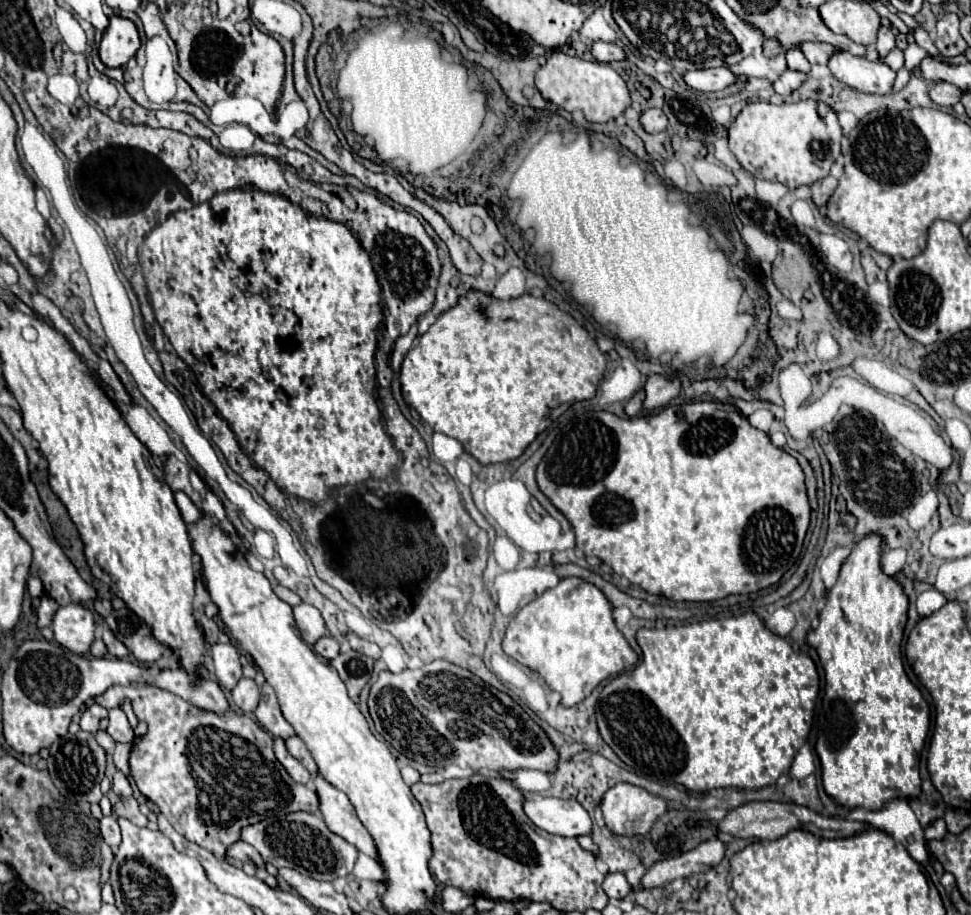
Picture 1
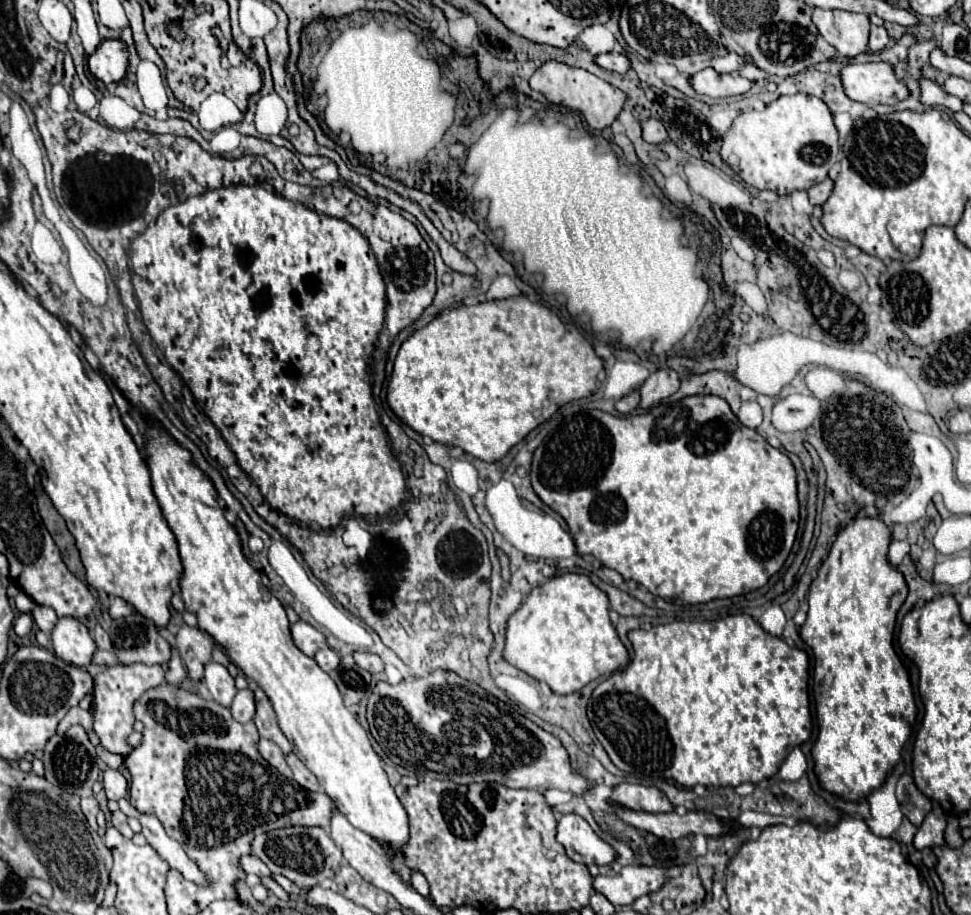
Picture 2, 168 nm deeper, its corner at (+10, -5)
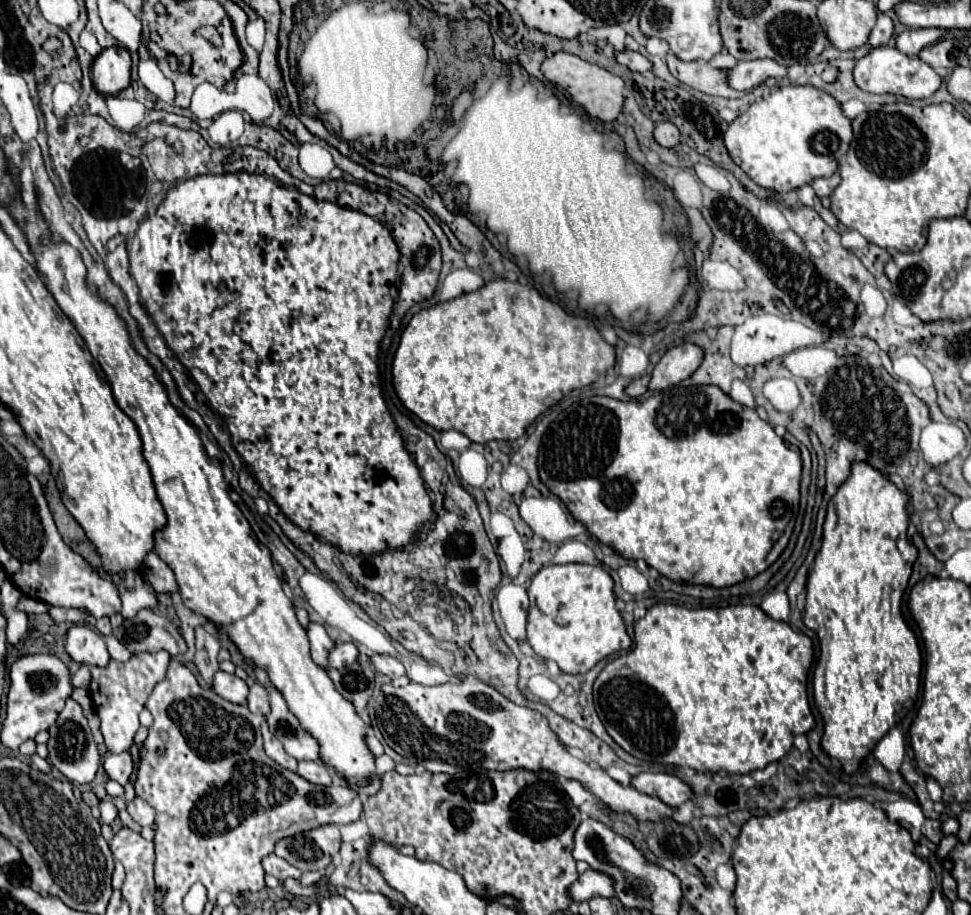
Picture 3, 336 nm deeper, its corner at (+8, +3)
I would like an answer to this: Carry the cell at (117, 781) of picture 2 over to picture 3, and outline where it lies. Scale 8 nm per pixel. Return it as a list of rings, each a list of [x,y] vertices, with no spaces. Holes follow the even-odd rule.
[[[123,751],[123,753],[117,753],[117,755],[111,753],[111,755],[105,759],[103,767],[105,767],[107,775],[109,775],[113,781],[125,785],[125,783],[129,781],[131,773],[133,773],[133,759],[131,759],[131,753],[129,753],[129,751]]]

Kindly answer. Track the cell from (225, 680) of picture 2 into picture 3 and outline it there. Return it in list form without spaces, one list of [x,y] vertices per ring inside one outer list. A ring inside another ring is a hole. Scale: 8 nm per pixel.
[[[217,671],[215,673],[215,679],[213,679],[213,691],[231,701],[231,703],[237,703],[237,705],[247,705],[247,695],[249,695],[249,687],[243,679],[237,679],[235,675],[229,675],[229,673],[221,673]]]

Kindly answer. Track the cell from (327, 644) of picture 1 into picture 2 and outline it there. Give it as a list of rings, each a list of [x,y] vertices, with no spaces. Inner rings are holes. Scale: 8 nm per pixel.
[[[329,647],[319,649],[313,659],[315,659],[317,665],[319,665],[323,671],[327,671],[327,673],[333,671],[333,669],[339,665],[339,655],[337,655],[333,649],[329,649]]]

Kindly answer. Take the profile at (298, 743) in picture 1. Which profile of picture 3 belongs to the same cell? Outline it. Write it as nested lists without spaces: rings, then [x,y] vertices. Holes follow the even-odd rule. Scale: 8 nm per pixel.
[[[301,761],[297,773],[315,785],[331,785],[331,781],[333,781],[329,769],[325,769],[319,763],[313,763],[313,761]]]

